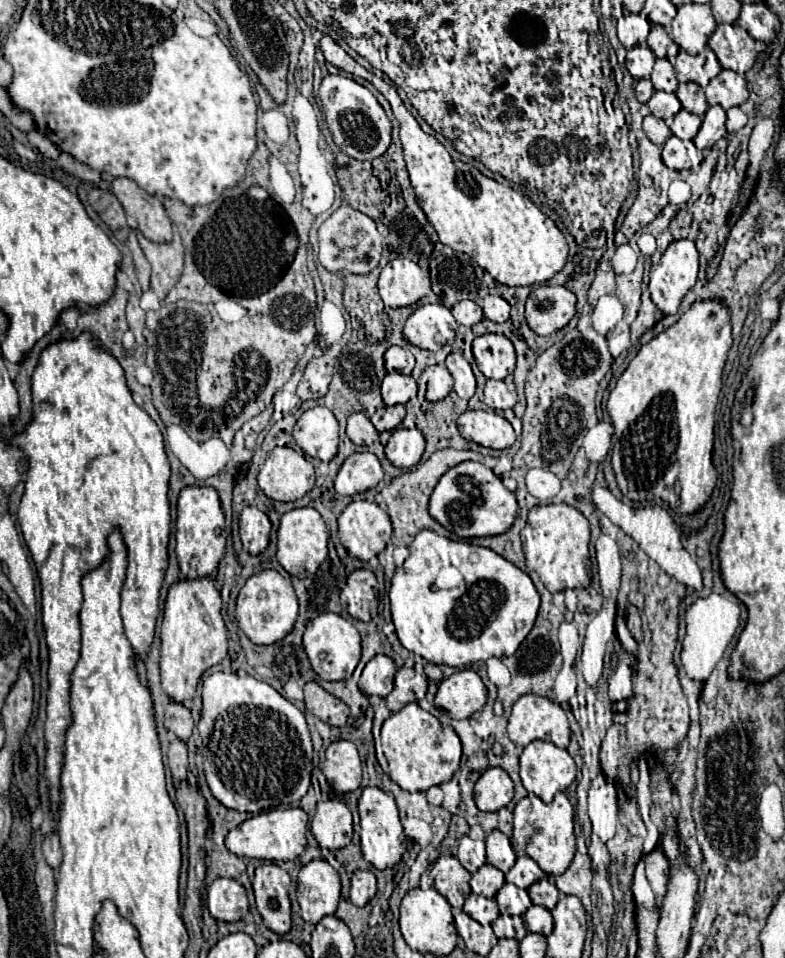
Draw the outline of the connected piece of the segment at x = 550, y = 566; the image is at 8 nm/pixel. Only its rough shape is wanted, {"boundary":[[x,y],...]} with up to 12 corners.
{"boundary":[[564,503],[530,509],[528,569],[550,593],[590,585],[590,523]]}

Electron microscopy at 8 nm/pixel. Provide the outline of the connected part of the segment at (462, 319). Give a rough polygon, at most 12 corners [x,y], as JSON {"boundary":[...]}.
{"boundary":[[474,301],[456,303],[452,315],[460,325],[476,325],[484,319]]}

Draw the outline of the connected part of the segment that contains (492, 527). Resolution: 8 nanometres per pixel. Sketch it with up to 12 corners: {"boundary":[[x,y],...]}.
{"boundary":[[476,461],[448,469],[428,513],[462,539],[516,519],[516,495]]}

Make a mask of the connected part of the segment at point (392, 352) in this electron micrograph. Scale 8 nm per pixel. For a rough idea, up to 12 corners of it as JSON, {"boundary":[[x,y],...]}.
{"boundary":[[390,347],[384,353],[386,371],[410,375],[414,355],[404,347]]}

